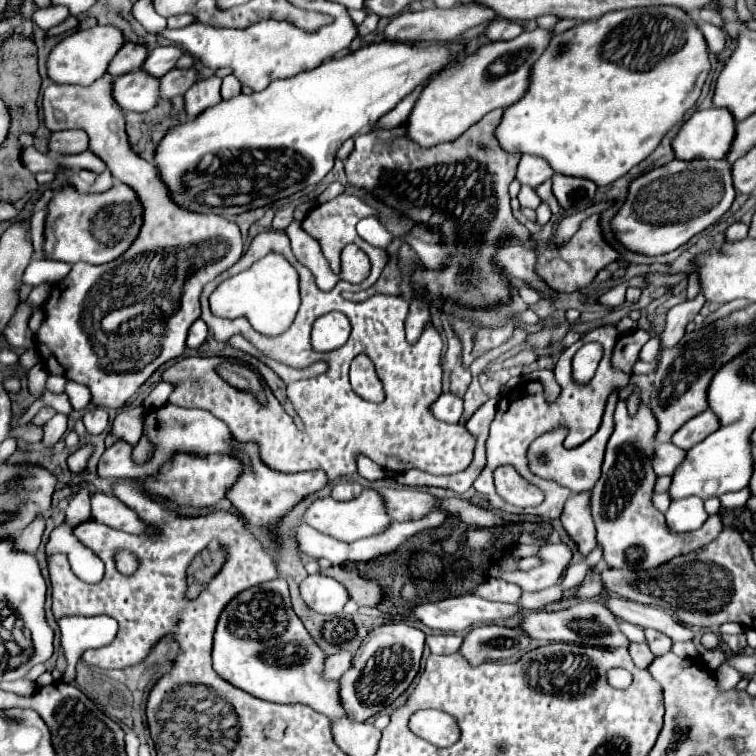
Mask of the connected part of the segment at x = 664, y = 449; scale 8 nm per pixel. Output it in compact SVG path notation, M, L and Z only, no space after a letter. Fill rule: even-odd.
M671 442L667 444L657 444L655 454L651 460L651 468L655 476L671 476L675 468L679 466L679 460L683 460L685 452L681 448L675 448Z

